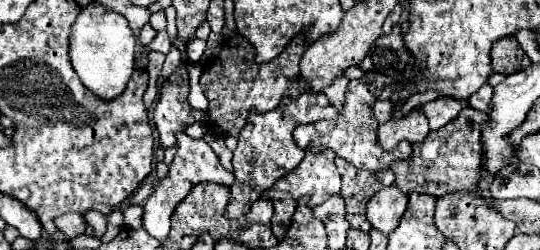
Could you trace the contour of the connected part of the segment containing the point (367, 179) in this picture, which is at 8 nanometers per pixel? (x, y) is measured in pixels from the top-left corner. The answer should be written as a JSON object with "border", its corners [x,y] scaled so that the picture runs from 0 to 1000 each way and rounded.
{"border":[[[635,632],[620,640],[628,696],[635,712],[631,784],[639,792],[639,840],[643,840],[643,888],[650,912],[683,928],[687,904],[676,880],[676,800],[683,800],[698,760],[724,744],[731,728],[731,704],[724,680],[706,688],[680,688],[661,680]]]}

